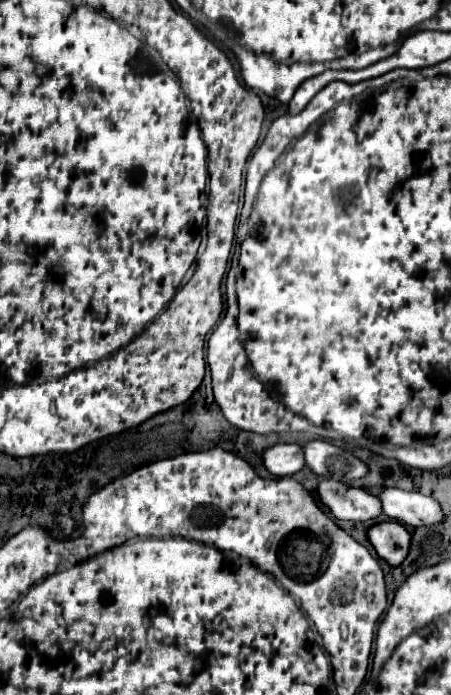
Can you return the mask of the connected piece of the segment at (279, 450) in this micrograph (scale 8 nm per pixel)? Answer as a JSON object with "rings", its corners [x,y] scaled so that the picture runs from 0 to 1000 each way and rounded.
{"rings":[[[608,639],[581,650],[590,676],[608,685],[643,685],[674,673],[674,653],[661,639]]]}

